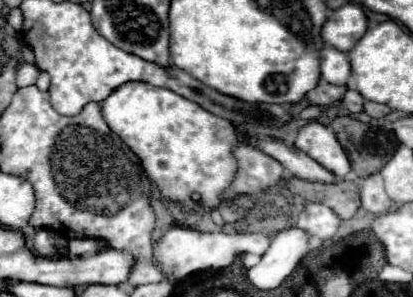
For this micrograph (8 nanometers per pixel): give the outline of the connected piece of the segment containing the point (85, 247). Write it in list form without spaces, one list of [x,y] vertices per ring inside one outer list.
[[[70,239],[68,241],[68,257],[84,257],[84,255],[92,255],[98,249],[98,241],[96,239]]]

